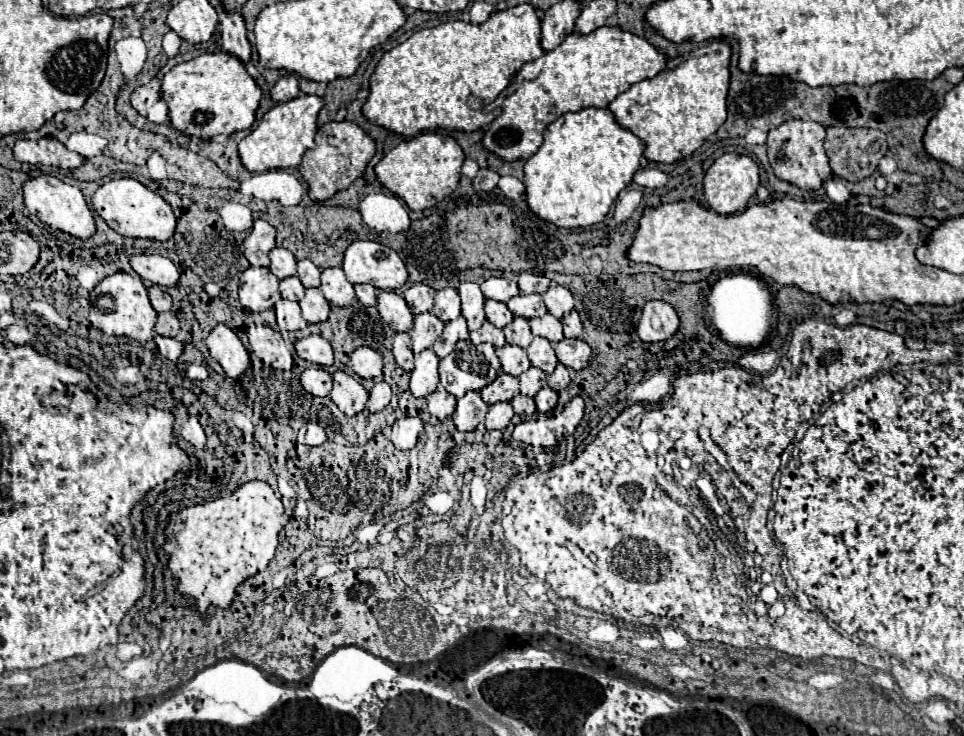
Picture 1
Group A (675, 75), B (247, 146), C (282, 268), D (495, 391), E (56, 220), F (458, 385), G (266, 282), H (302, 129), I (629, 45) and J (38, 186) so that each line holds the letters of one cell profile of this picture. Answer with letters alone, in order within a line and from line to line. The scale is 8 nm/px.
A
B H
C
D
E J
F
G
I

